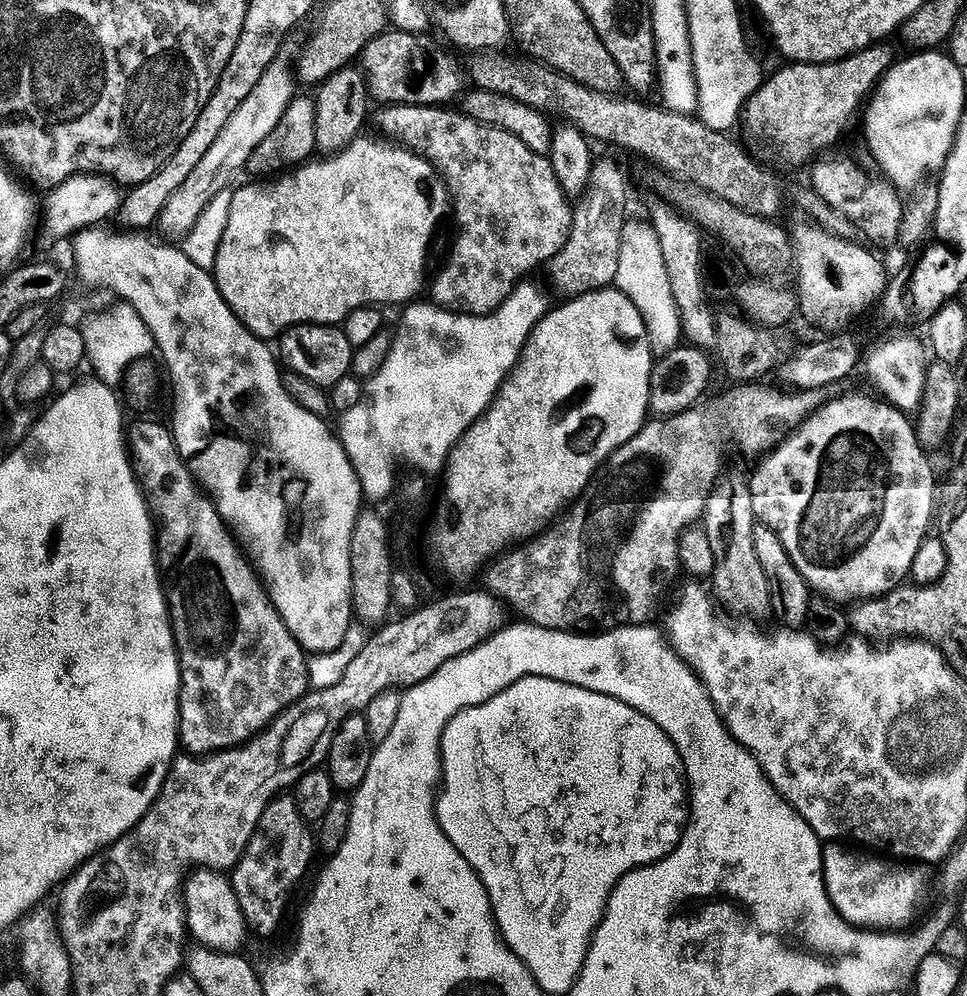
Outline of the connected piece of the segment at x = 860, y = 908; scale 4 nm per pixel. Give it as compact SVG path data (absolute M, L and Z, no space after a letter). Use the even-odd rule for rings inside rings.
M828 842L823 845L824 851L824 885L826 886L826 890L828 891L828 897L832 900L832 905L835 906L837 912L839 912L845 919L848 920L849 923L853 925L865 926L875 930L900 930L904 927L903 924L908 924L911 922L912 919L916 916L916 911L920 908L920 903L924 900L924 891L928 888L928 876L926 873L923 872L925 869L920 866L908 866L912 868L903 868L903 863L900 862L893 862L891 859L888 858L880 858L884 860L864 860L860 864L860 856L858 853L855 852L857 849L855 847L849 846L847 843L844 842Z

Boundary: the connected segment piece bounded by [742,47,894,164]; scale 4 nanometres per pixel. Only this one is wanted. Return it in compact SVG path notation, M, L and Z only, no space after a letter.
M873 47L855 52L845 60L825 64L785 63L785 68L778 69L773 76L771 73L760 89L749 98L742 113L743 127L748 127L756 136L765 136L790 163L800 164L808 159L811 161L820 152L820 145L832 144L843 134L844 127L852 120L852 115L865 107L866 101L875 92L877 84L884 79L884 73L893 63L894 60L884 60L884 56L875 52Z

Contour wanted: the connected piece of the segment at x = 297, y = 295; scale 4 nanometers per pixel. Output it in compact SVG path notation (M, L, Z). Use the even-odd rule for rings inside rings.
M364 135L349 139L344 148L335 154L325 155L328 156L325 160L309 159L291 170L284 170L271 178L257 179L257 184L248 184L245 188L231 193L229 222L218 246L214 279L222 298L232 307L232 313L255 336L259 336L265 342L272 342L272 339L275 341L277 332L287 333L298 324L343 325L347 317L359 308L385 306L384 304L407 305L415 301L419 297L416 295L424 288L424 267L428 264L428 247L432 244L432 235L435 234L436 223L440 220L440 204L436 201L435 184L437 169L423 155L415 156L411 152L413 149L403 143Z

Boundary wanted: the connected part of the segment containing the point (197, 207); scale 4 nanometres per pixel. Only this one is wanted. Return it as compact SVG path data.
M275 62L267 70L266 88L268 86L268 92L257 90L244 100L240 108L232 114L222 132L218 134L216 142L212 144L212 148L202 158L202 162L196 166L196 170L170 196L170 200L168 200L156 223L163 237L170 240L178 240L191 231L217 189L218 176L223 171L232 172L240 168L241 170L245 169L257 146L262 144L262 140L274 130L283 114L285 114L285 111L296 96L296 91L294 91L294 80L296 81L296 78L294 74L292 76L289 68L282 63Z

